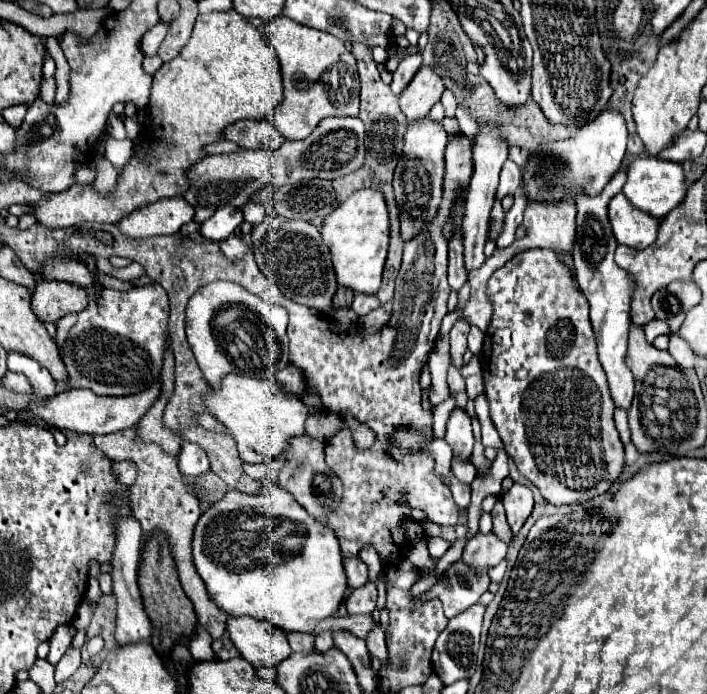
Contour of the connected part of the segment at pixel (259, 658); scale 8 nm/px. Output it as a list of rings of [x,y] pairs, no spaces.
[[[250,616],[228,618],[228,632],[240,656],[254,668],[278,666],[292,654],[286,634],[266,620]]]

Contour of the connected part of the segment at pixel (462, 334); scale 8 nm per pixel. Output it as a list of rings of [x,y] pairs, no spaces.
[[[460,320],[454,324],[454,328],[450,330],[450,356],[452,356],[452,364],[456,368],[462,368],[464,366],[464,352],[466,352],[466,338],[468,338],[468,330],[470,326]]]

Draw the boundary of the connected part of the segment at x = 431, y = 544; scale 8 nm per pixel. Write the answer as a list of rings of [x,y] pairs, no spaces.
[[[426,538],[426,542],[428,542],[428,552],[430,552],[430,556],[432,558],[440,558],[440,556],[444,556],[444,552],[450,548],[450,542],[448,540],[444,540],[444,538]]]

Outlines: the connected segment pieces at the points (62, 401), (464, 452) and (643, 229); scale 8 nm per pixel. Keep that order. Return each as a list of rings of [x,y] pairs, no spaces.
[[[154,382],[150,388],[142,390],[140,394],[130,394],[130,396],[96,396],[92,390],[70,390],[56,394],[54,398],[50,398],[50,402],[44,402],[42,406],[32,404],[28,412],[32,412],[34,416],[42,418],[44,422],[56,428],[66,428],[80,434],[110,434],[136,426],[138,420],[148,412],[148,408],[158,400],[160,392],[162,392],[162,382]]]
[[[452,410],[450,420],[448,420],[448,430],[444,440],[452,446],[456,454],[462,458],[468,458],[472,454],[474,446],[474,436],[472,436],[472,426],[470,426],[470,416],[464,410]]]
[[[620,192],[610,200],[610,224],[618,244],[648,248],[656,240],[660,220],[632,206]]]

